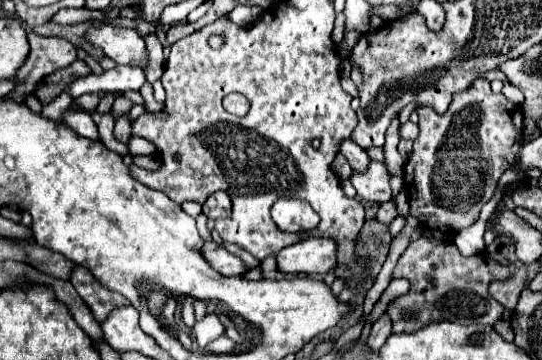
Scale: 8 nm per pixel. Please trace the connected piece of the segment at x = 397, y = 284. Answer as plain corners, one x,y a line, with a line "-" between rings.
393,279
391,281
391,285
385,289
385,293
381,295
381,299
379,299
379,303
373,307
373,311
371,311
371,315
365,319
367,323
373,323
381,313
383,313
383,309
397,297
397,295
405,295
409,291
409,281
407,279

